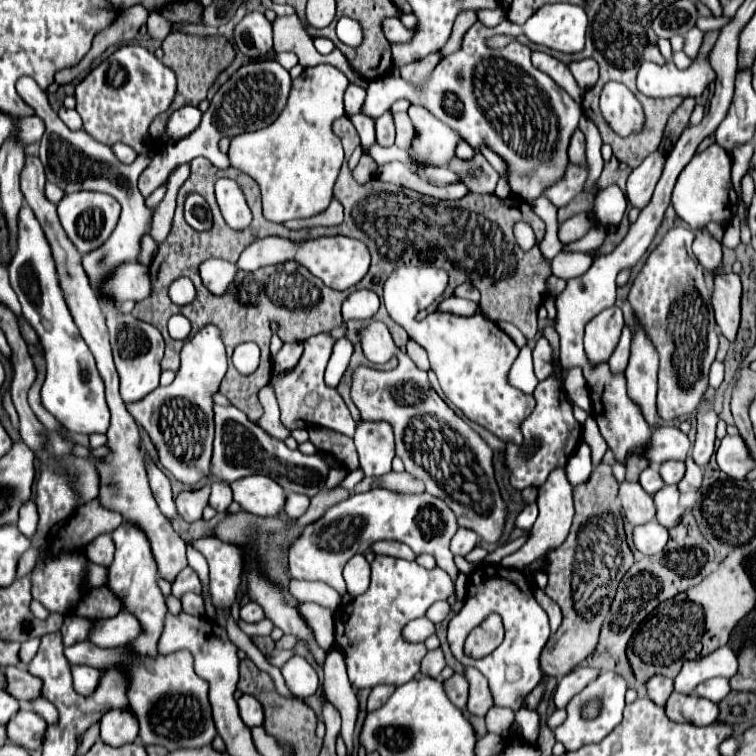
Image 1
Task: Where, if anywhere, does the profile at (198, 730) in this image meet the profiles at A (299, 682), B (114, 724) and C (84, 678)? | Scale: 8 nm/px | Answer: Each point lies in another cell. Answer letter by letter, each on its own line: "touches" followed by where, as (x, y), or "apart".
A: apart
B: touches (137, 721)
C: touches (86, 665)

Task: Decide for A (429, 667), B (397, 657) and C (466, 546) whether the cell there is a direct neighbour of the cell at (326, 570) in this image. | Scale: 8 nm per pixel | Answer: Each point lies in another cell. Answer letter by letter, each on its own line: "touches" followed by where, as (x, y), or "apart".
A: apart
B: touches (445, 572)
C: touches (450, 542)

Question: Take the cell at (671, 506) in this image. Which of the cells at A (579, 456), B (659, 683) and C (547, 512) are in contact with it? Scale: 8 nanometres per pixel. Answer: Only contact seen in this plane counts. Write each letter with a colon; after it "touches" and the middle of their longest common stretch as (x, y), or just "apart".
A: apart
B: apart
C: apart

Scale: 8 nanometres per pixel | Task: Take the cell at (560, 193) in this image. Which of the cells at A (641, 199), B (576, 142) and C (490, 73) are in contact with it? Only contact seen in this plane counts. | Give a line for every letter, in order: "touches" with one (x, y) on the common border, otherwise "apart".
A: apart
B: touches (576, 163)
C: touches (556, 180)

